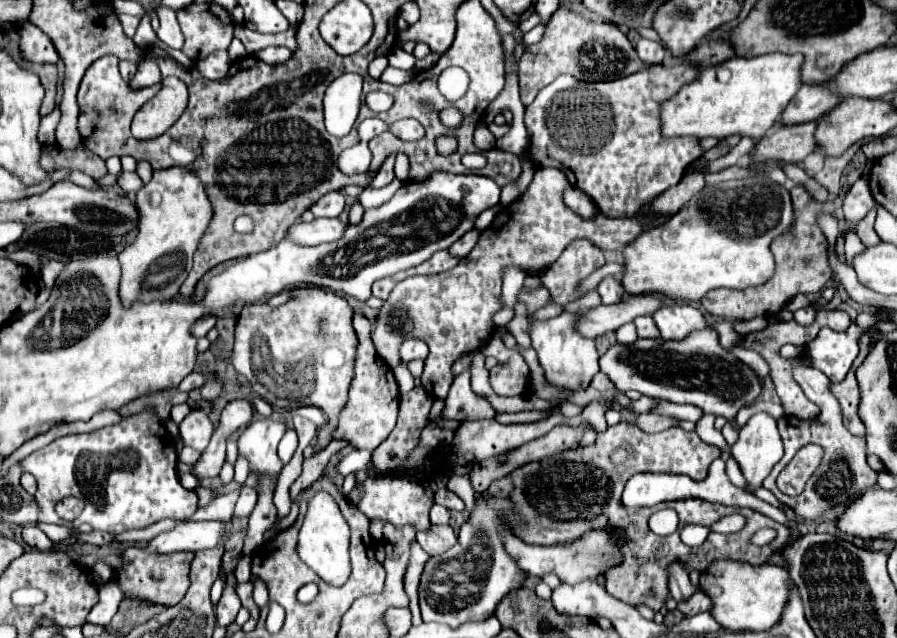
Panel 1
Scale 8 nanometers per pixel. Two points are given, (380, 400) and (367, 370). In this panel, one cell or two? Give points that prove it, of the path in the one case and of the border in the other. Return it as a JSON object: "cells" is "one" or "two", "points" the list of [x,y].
{"cells":"one","points":[[372,385]]}

